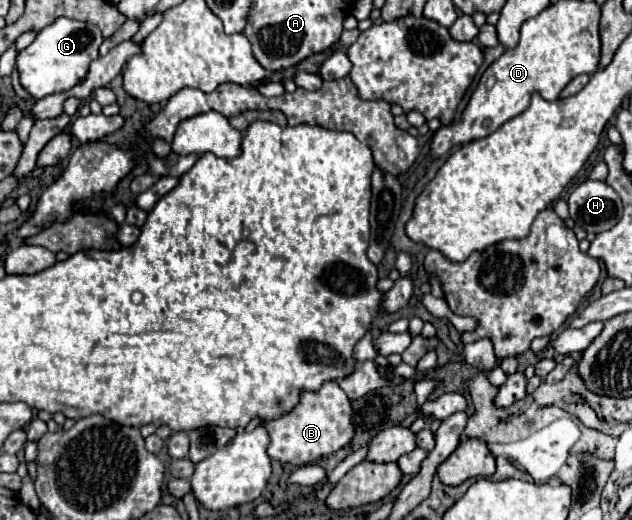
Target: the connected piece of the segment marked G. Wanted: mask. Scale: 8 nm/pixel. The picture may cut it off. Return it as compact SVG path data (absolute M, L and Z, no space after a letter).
M57 18L53 24L49 24L37 34L31 46L19 52L17 68L21 84L37 100L51 94L67 92L87 76L91 60L99 58L101 44L103 44L103 34L95 24L71 18Z

